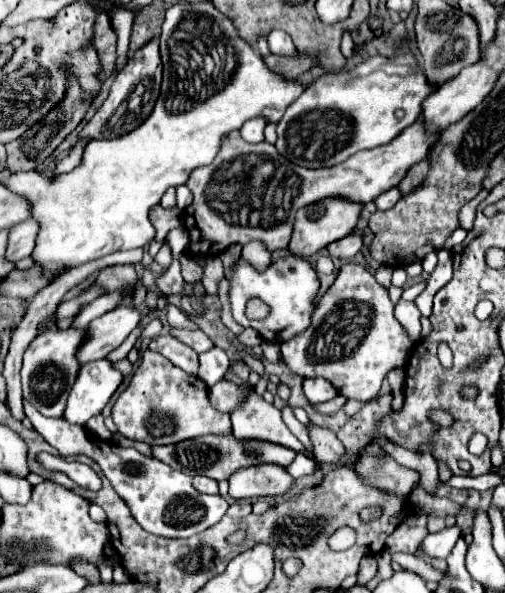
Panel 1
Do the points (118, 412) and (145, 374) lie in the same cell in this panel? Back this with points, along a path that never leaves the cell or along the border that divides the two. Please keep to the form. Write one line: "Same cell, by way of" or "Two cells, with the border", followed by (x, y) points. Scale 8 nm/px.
Same cell, by way of (135, 399)

